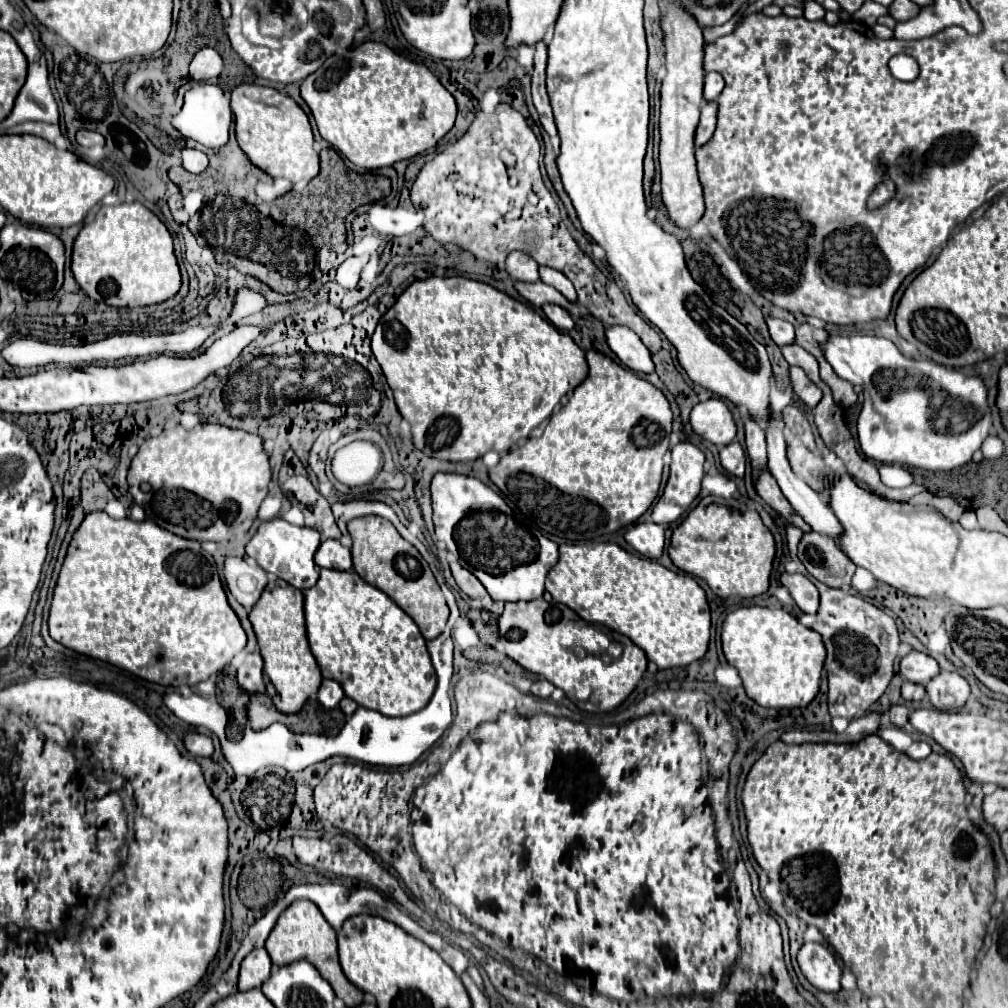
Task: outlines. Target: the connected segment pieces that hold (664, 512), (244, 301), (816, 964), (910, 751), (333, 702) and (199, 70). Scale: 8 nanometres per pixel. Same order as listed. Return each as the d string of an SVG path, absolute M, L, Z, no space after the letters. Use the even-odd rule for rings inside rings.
M678 443L672 449L668 485L652 509L652 521L668 525L676 521L700 493L704 453L692 443Z
M242 289L236 295L234 311L246 311L246 315L252 315L252 313L262 311L264 305L266 305L266 301L264 301L264 297L260 293L254 293L250 289Z
M804 943L798 951L798 963L804 977L820 991L840 991L840 965L832 951L822 943Z
M916 741L912 743L908 749L906 749L906 755L912 757L912 759L924 759L930 755L930 745L924 743L924 741Z
M324 679L322 681L322 687L318 691L318 701L326 707L326 709L334 709L344 697L344 691L340 687L338 681L332 681L332 679Z
M202 47L192 63L190 63L190 77L196 81L208 81L222 73L222 57L212 47Z

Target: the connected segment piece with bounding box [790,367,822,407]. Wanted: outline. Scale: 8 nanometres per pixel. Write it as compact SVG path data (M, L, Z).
M790 367L790 381L794 393L800 397L800 401L808 407L816 407L822 399L822 391L806 377L806 373L800 367Z

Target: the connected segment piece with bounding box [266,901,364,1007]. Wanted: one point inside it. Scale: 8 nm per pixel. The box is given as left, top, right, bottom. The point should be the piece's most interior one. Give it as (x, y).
(300, 933)

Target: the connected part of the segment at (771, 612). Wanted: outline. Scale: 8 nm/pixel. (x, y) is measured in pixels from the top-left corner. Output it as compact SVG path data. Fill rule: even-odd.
M754 605L740 611L740 615L726 617L722 625L722 649L726 661L732 667L738 667L746 693L762 707L806 707L818 693L826 661L822 635L804 627L784 609Z

